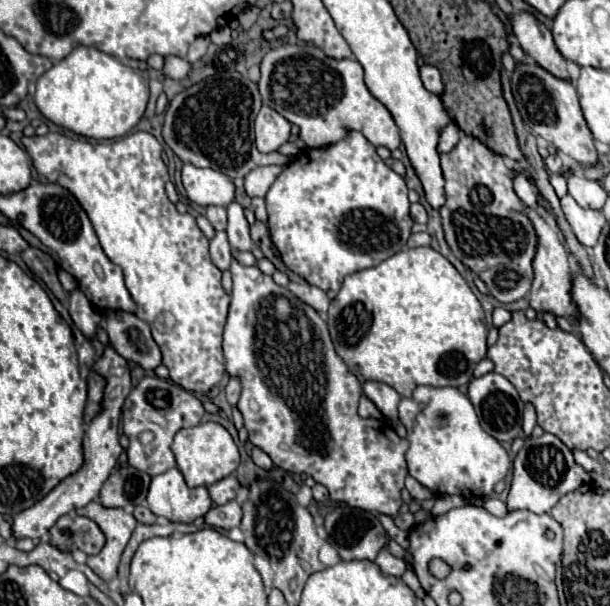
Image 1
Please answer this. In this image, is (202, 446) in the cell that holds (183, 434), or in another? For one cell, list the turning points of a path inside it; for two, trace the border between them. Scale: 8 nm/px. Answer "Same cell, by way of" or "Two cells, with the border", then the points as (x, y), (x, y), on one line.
Same cell, by way of (193, 436)

